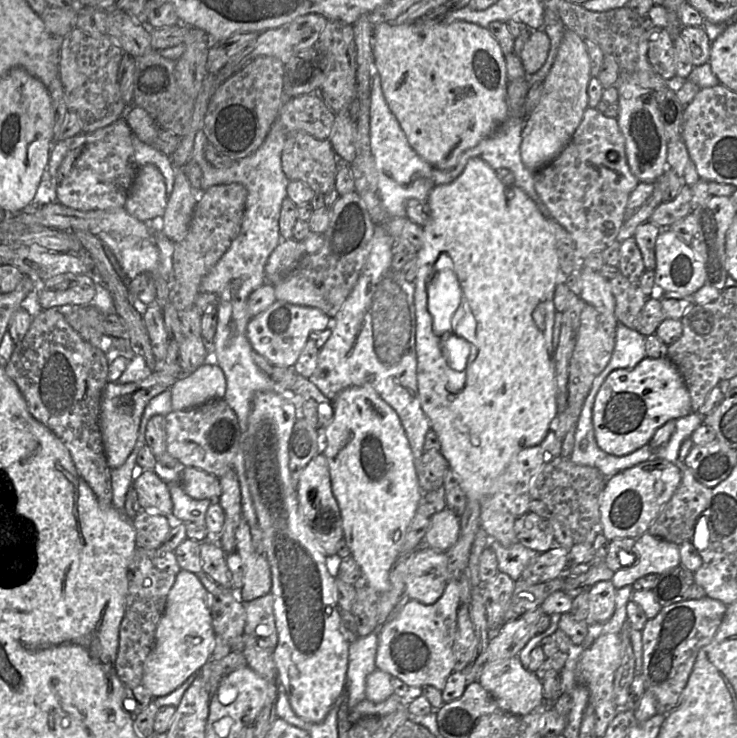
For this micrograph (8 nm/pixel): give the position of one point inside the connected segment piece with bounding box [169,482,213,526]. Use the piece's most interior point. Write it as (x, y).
(185, 508)

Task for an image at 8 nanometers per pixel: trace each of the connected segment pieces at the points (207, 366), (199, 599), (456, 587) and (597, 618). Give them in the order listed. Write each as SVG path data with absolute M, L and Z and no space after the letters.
M212 358L193 373L179 377L171 392L172 409L176 411L222 399L226 392L225 375Z
M181 569L168 594L153 648L143 665L142 684L153 698L170 694L211 660L215 635L204 586L195 573Z
M458 580L448 581L444 593L433 604L425 605L417 600L409 600L396 618L387 623L378 635L376 668L400 679L410 687L431 685L442 691L448 676L454 672L452 647L457 631L457 613L460 605L460 584Z
M599 581L588 589L589 599L589 617L585 621L590 623L605 623L614 614L615 611L615 593L616 588L612 581Z

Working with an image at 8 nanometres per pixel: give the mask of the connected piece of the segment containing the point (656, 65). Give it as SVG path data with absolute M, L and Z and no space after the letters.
M665 29L652 35L648 48L652 68L665 80L676 78L674 41Z

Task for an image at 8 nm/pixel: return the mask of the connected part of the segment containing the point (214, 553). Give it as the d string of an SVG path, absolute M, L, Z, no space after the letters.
M205 540L200 544L202 570L220 586L231 589L231 575L226 564L226 553L219 543Z

